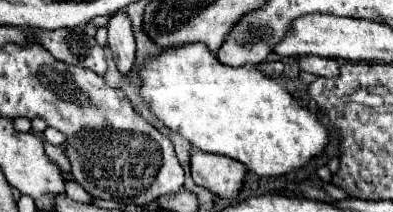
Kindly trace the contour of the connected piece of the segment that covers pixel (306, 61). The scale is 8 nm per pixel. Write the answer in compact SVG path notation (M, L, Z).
M305 56L299 60L299 66L303 72L313 72L313 74L325 76L325 78L337 76L339 68L341 68L341 64L337 60L321 58L321 56Z

